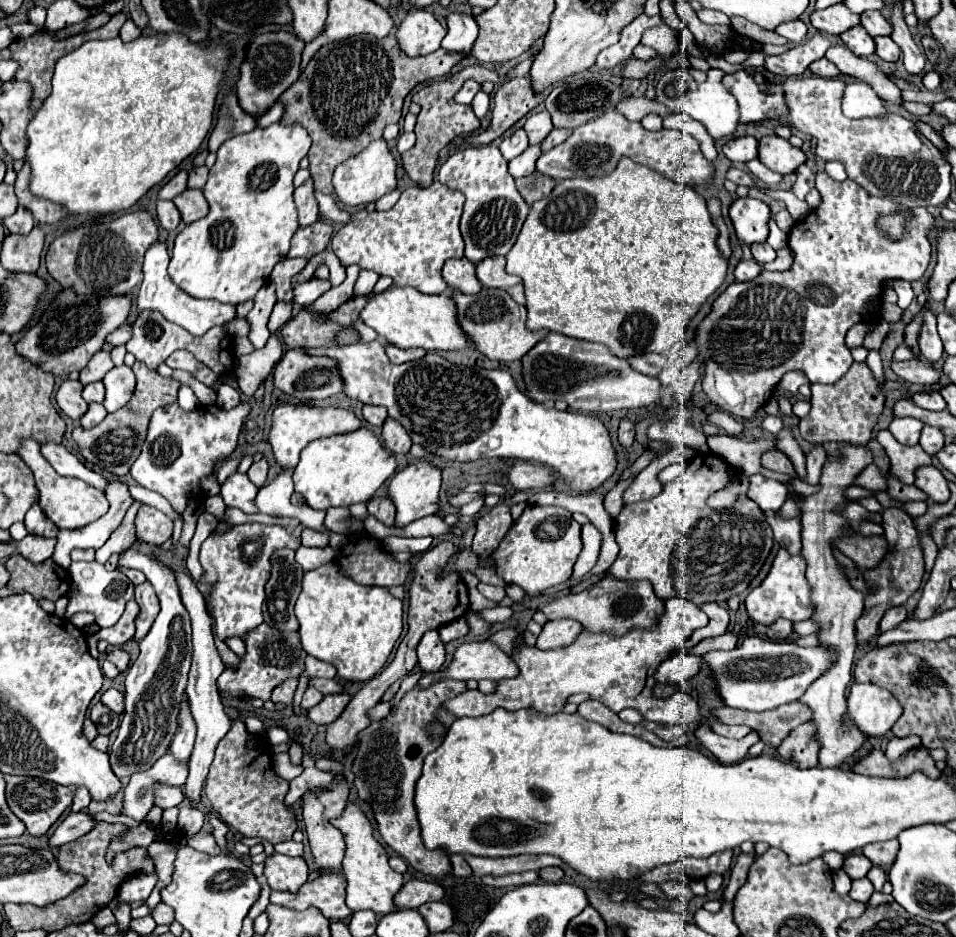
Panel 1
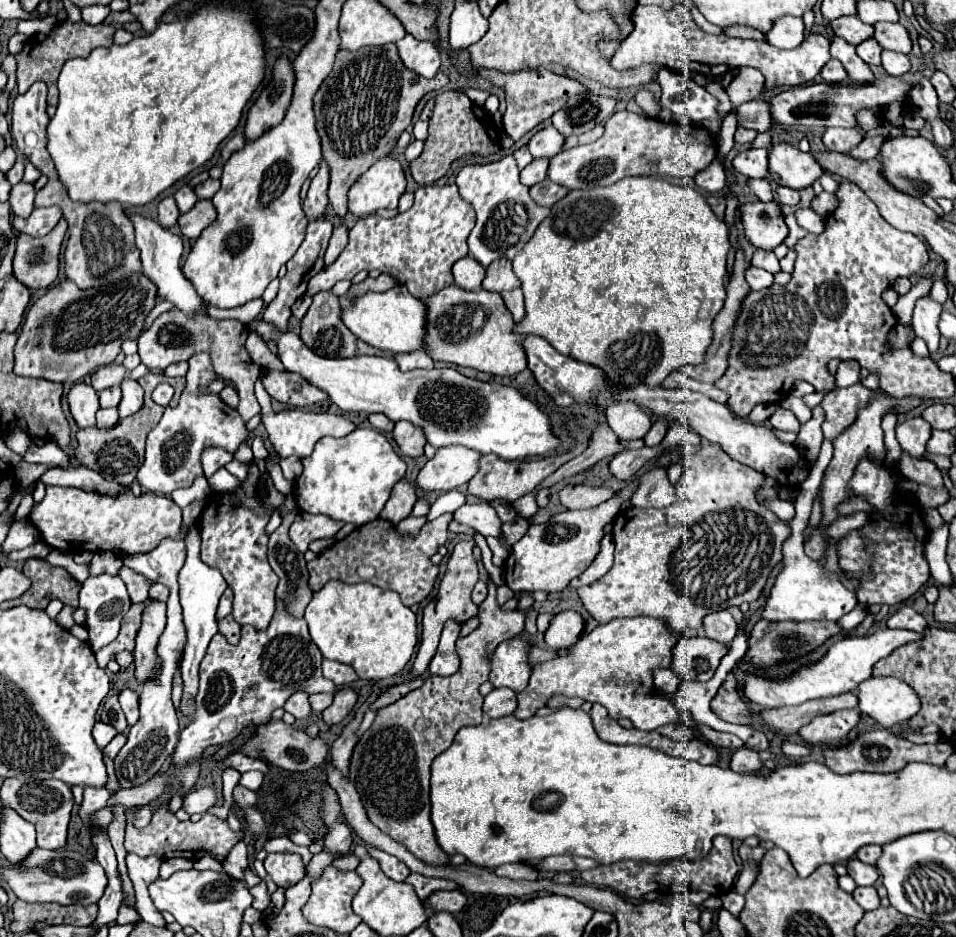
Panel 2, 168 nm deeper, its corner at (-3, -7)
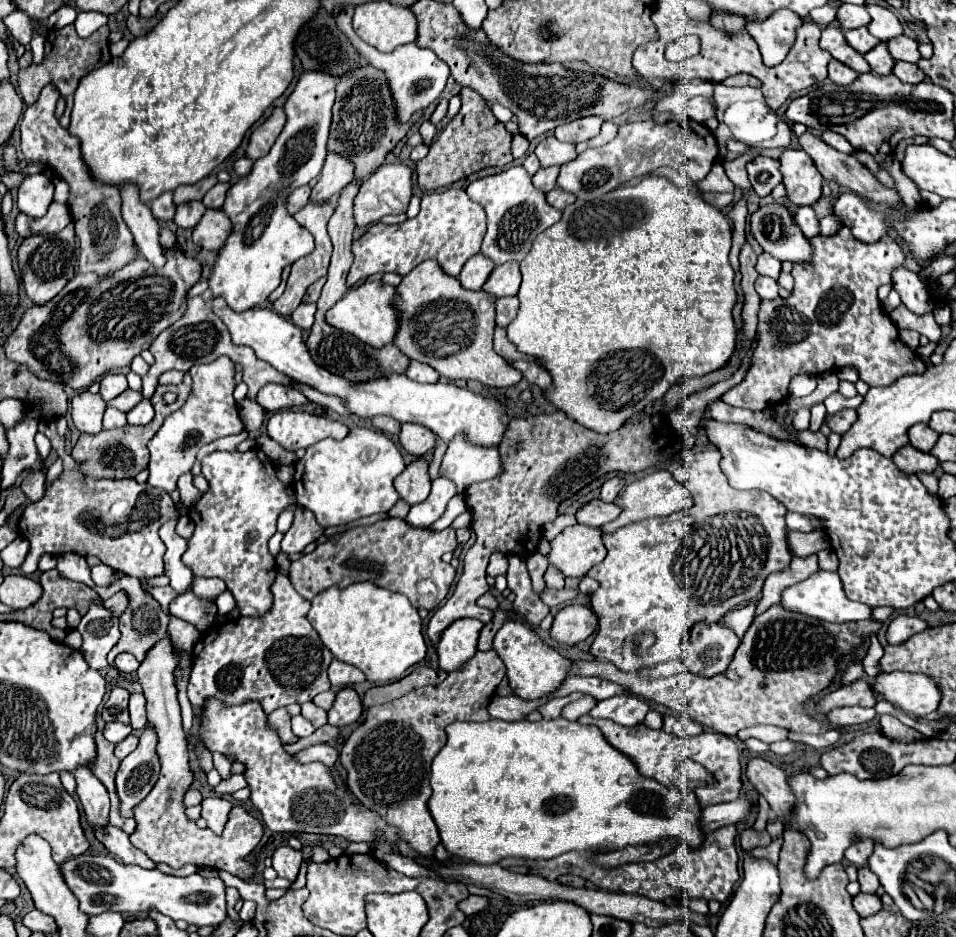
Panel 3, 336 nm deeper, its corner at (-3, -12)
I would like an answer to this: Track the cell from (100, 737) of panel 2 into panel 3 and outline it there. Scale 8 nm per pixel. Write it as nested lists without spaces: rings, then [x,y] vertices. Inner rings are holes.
[[[110,722],[110,724],[106,724],[106,726],[104,726],[104,730],[102,730],[104,738],[106,738],[108,742],[112,742],[112,744],[122,742],[130,732],[132,732],[132,726],[118,724],[118,722]]]

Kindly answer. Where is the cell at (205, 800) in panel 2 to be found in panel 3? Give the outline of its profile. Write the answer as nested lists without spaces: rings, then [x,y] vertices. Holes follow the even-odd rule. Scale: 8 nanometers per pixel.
[[[210,796],[210,798],[204,798],[202,800],[202,818],[208,822],[208,826],[222,834],[222,828],[228,820],[228,812],[230,812],[232,804],[230,800],[226,798],[220,798],[220,796]]]

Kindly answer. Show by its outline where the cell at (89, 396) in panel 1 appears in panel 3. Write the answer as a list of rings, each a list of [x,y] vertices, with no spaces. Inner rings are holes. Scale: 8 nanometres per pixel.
[[[128,388],[128,390],[124,390],[120,396],[112,398],[112,400],[108,402],[108,406],[114,406],[114,408],[118,408],[118,410],[122,410],[122,412],[128,412],[130,408],[134,408],[134,404],[138,404],[138,400],[142,400],[142,394]]]

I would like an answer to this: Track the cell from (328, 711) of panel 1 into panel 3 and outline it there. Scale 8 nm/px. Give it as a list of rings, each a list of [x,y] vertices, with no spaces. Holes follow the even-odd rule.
[[[342,688],[336,694],[336,702],[334,706],[328,710],[328,724],[330,726],[348,726],[352,722],[356,722],[362,714],[362,704],[360,698],[356,694],[356,690],[352,688]]]

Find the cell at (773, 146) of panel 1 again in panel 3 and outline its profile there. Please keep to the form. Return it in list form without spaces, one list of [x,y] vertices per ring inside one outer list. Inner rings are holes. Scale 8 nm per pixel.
[[[786,148],[780,156],[782,184],[794,204],[814,204],[822,194],[822,176],[804,150]]]

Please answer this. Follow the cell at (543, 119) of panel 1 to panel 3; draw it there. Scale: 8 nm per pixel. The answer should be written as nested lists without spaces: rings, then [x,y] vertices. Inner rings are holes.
[[[554,136],[544,138],[536,146],[534,154],[538,156],[538,160],[540,160],[542,166],[562,166],[562,164],[566,164],[566,162],[570,162],[570,160],[574,160],[578,156],[576,150],[574,150],[574,144],[560,142]]]

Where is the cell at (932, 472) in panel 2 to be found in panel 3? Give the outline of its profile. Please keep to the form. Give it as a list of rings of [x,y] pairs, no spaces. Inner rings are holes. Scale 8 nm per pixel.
[[[910,444],[902,446],[892,462],[898,466],[898,470],[902,472],[908,472],[908,474],[920,474],[920,472],[934,472],[936,466],[938,466],[938,460],[932,456],[932,454],[924,454],[924,452],[918,452],[916,448],[912,448]]]

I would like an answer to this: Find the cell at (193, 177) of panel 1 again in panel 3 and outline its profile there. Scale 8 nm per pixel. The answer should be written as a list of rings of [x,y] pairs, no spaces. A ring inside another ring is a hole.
[[[216,184],[214,188],[210,188],[206,192],[206,196],[202,198],[202,204],[206,208],[222,208],[224,204],[224,196],[226,196],[226,190],[230,188],[230,184]]]

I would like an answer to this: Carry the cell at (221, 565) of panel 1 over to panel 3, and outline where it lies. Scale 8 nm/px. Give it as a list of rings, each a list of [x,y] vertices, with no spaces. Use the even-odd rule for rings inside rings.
[[[258,448],[248,452],[212,452],[202,460],[202,476],[210,482],[210,490],[190,508],[196,530],[188,540],[188,550],[184,552],[182,562],[194,572],[194,576],[222,578],[236,598],[240,616],[262,618],[272,608],[274,596],[270,586],[276,580],[274,556],[268,552],[268,540],[276,532],[278,514],[296,500],[284,492],[284,484],[274,476],[274,462]]]

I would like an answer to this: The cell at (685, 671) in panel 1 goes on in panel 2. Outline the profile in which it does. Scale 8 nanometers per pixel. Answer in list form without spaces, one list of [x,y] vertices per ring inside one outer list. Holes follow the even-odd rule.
[[[704,635],[682,637],[674,647],[672,665],[680,677],[686,677],[692,669],[692,679],[708,681],[714,677],[714,671],[726,651],[728,647],[724,643],[714,643]]]

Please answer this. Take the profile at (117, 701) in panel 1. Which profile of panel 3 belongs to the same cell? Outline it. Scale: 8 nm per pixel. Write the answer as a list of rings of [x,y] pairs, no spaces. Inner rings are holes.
[[[164,636],[158,640],[142,660],[140,668],[136,670],[138,682],[144,690],[144,694],[130,694],[130,724],[132,728],[140,730],[150,722],[156,728],[158,734],[158,746],[156,752],[162,762],[160,778],[150,790],[150,794],[132,810],[136,820],[136,830],[130,836],[130,842],[148,854],[152,862],[164,862],[172,868],[180,868],[184,864],[196,864],[196,866],[208,866],[216,870],[226,870],[230,874],[236,874],[238,878],[250,878],[254,872],[254,866],[246,860],[246,856],[256,848],[256,844],[262,838],[262,824],[250,816],[244,808],[236,806],[230,810],[230,816],[222,832],[222,836],[214,834],[210,828],[196,828],[194,822],[190,822],[184,814],[182,796],[190,788],[192,772],[188,766],[188,750],[186,750],[186,734],[182,730],[182,718],[180,718],[180,704],[178,704],[178,688],[174,684],[174,668],[178,660],[172,650],[170,638]]]

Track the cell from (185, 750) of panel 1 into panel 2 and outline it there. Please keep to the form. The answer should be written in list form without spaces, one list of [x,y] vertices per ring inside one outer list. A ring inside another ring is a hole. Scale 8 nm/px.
[[[198,523],[192,525],[190,535],[186,537],[186,549],[188,557],[184,567],[180,569],[178,583],[180,583],[180,603],[182,603],[182,615],[186,623],[186,647],[184,647],[184,657],[182,657],[182,679],[184,679],[184,695],[182,695],[182,713],[184,721],[190,721],[190,715],[194,711],[194,695],[198,691],[198,663],[202,661],[206,647],[210,639],[218,633],[218,621],[216,621],[216,609],[222,593],[226,591],[228,583],[224,581],[222,573],[218,569],[208,567],[206,563],[200,561],[200,535],[198,535]]]

